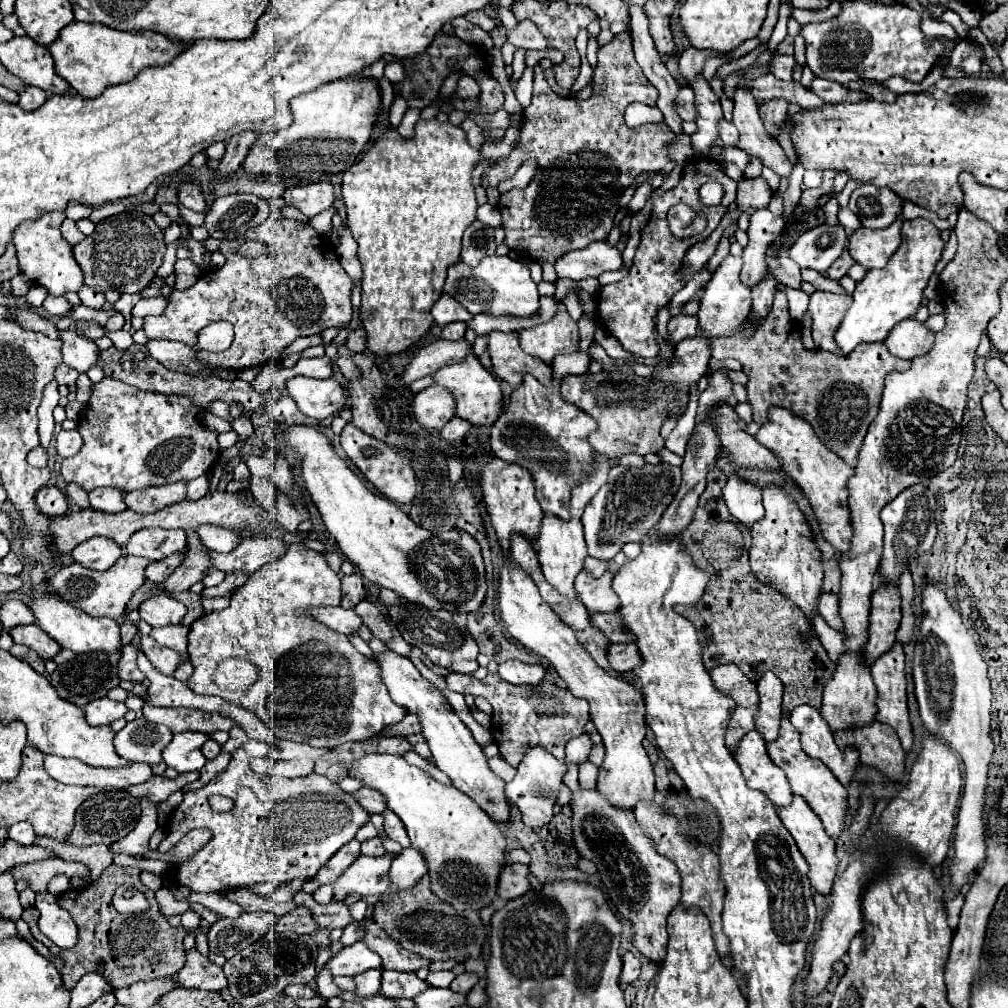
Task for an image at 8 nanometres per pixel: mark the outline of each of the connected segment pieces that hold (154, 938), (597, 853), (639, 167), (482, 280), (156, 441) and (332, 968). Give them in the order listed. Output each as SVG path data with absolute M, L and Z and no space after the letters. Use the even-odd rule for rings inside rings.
M109 866L101 874L99 884L91 884L85 890L67 890L65 894L57 896L59 904L63 904L63 908L67 908L67 912L73 916L73 920L79 928L79 940L69 950L63 950L63 948L51 944L47 940L47 936L43 936L41 930L37 928L39 912L35 908L25 908L21 918L29 924L33 936L37 940L41 940L51 950L51 954L59 956L65 962L65 968L61 974L63 974L63 986L67 990L73 990L75 984L89 972L97 972L97 974L105 976L109 986L119 990L119 988L131 986L141 980L147 982L147 980L171 976L185 964L185 950L181 944L183 944L187 930L169 926L167 918L163 918L159 914L155 892L151 892L149 888L143 886L143 882L139 880L139 872L141 872L139 868ZM125 884L135 886L137 890L141 890L145 894L145 898L149 900L149 910L139 912L139 914L119 914L113 908L111 898L115 894L115 890L117 890L117 886L125 886Z
M579 786L571 798L575 848L597 864L601 882L617 910L633 922L633 944L653 962L663 960L669 942L667 916L681 898L681 878L675 864L657 852L655 842L641 830L627 808L617 808L597 788Z
M621 32L609 44L599 46L597 50L597 68L595 68L595 90L589 100L565 100L555 94L545 80L545 70L537 64L533 68L535 84L533 84L533 100L523 110L523 124L519 142L515 144L511 158L497 162L489 172L483 174L483 186L497 186L501 180L511 178L515 170L525 160L537 160L539 168L533 180L523 190L509 190L501 194L499 210L503 216L505 228L505 244L519 252L529 260L537 260L539 264L555 264L557 258L571 250L581 250L595 240L605 240L613 228L615 214L619 210L619 198L627 186L631 186L633 178L641 172L659 172L669 164L667 144L675 138L667 124L641 124L637 128L629 128L623 120L623 112L631 102L643 102L655 106L657 88L645 78L641 66L633 56L631 34Z
M487 256L479 262L479 266L471 268L465 262L455 262L447 270L447 280L443 286L443 294L455 298L465 310L473 316L487 312L487 314L517 314L517 316L531 316L539 310L539 294L537 284L529 276L529 268L511 260L509 256Z
M103 378L101 382L97 382L93 386L93 394L91 394L91 400L89 404L85 406L85 412L79 420L79 434L83 436L83 448L79 450L77 456L73 458L65 458L63 464L61 464L61 476L65 482L77 482L83 490L95 490L95 488L103 488L103 486L109 486L109 488L117 488L121 492L133 492L133 490L141 490L141 488L149 488L149 486L163 486L163 484L173 484L173 482L189 482L193 478L199 478L203 476L213 464L215 460L219 458L221 450L219 450L219 444L217 444L217 432L209 430L203 420L201 420L201 408L199 406L193 406L191 400L187 400L185 396L167 396L167 394L159 394L159 392L145 392L145 390L139 390L139 388L131 388L127 384L123 384L121 380L111 380L111 378Z
M355 942L353 946L345 946L337 956L333 956L325 968L333 974L333 976L357 976L363 974L367 970L379 968L381 966L381 958L371 952L363 942Z

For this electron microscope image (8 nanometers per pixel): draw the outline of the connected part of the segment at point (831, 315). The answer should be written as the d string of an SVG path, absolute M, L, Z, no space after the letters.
M815 290L811 294L809 312L813 316L813 340L817 348L837 352L833 334L839 328L851 302L853 298L849 294L833 294L823 290Z

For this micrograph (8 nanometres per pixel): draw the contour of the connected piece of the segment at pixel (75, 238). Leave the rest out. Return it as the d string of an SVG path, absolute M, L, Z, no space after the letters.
M65 220L65 222L61 224L61 234L63 234L63 238L65 238L71 246L79 244L79 242L85 238L85 236L77 230L77 226L75 226L73 220Z

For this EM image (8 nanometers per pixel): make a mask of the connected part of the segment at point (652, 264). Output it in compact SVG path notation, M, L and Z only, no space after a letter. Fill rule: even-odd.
M709 162L705 166L687 166L683 170L683 178L681 182L661 194L655 204L653 204L653 212L651 212L651 218L647 222L647 226L641 230L641 242L639 242L639 248L637 248L637 254L633 258L633 266L627 274L627 278L623 278L621 282L615 282L615 284L609 284L609 286L603 286L601 288L601 298L599 298L599 304L597 304L597 310L599 310L599 316L605 324L605 328L621 342L621 346L633 354L635 358L653 358L657 356L657 340L655 340L655 316L657 316L657 310L661 306L667 306L673 298L673 294L679 290L679 276L677 276L677 268L681 266L681 260L685 256L685 252L699 240L699 238L707 238L719 224L719 220L723 218L723 214L727 212L727 206L735 200L737 196L737 182L733 182L723 170L719 164L715 162ZM707 180L717 180L723 184L725 188L725 196L723 196L723 202L719 206L713 206L713 208L703 208L699 204L699 188L701 184L705 184ZM675 204L687 204L689 208L693 208L695 212L701 212L705 218L707 218L707 228L703 230L703 234L699 234L697 238L685 238L685 240L677 240L671 236L669 228L667 228L667 210Z

